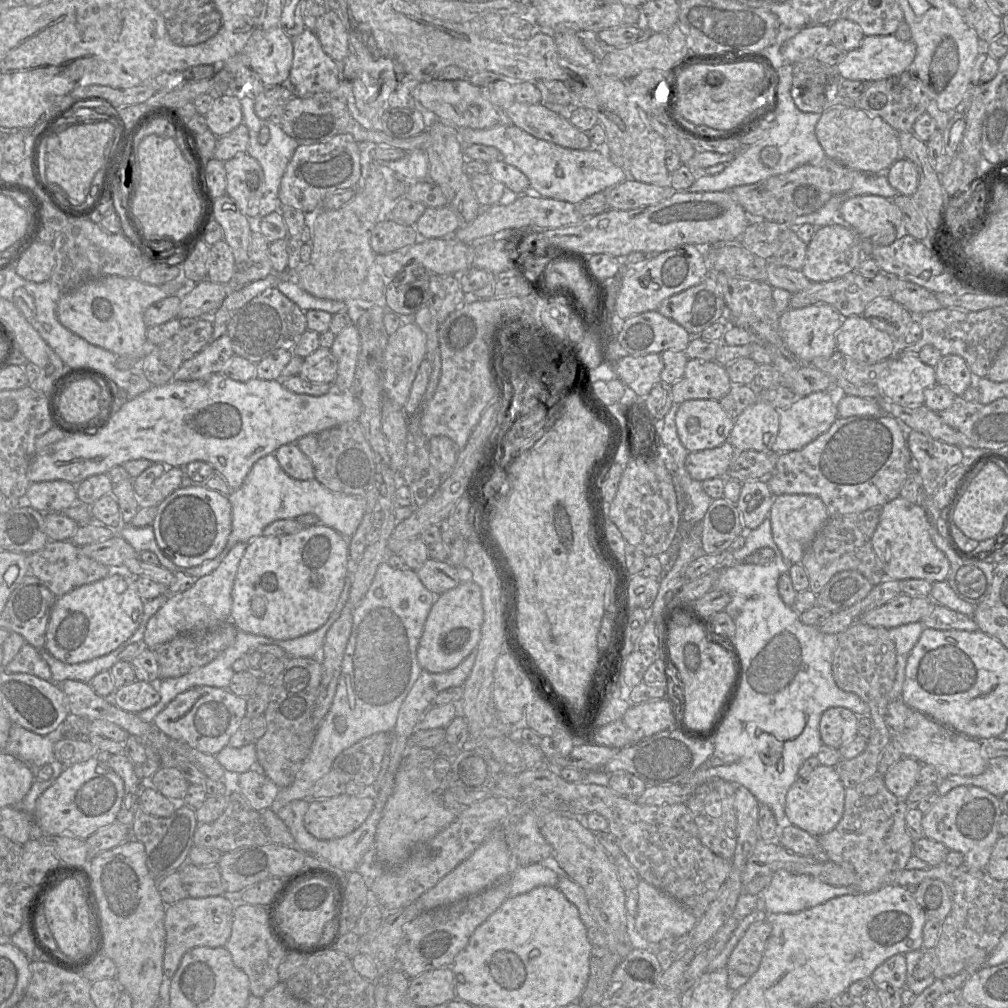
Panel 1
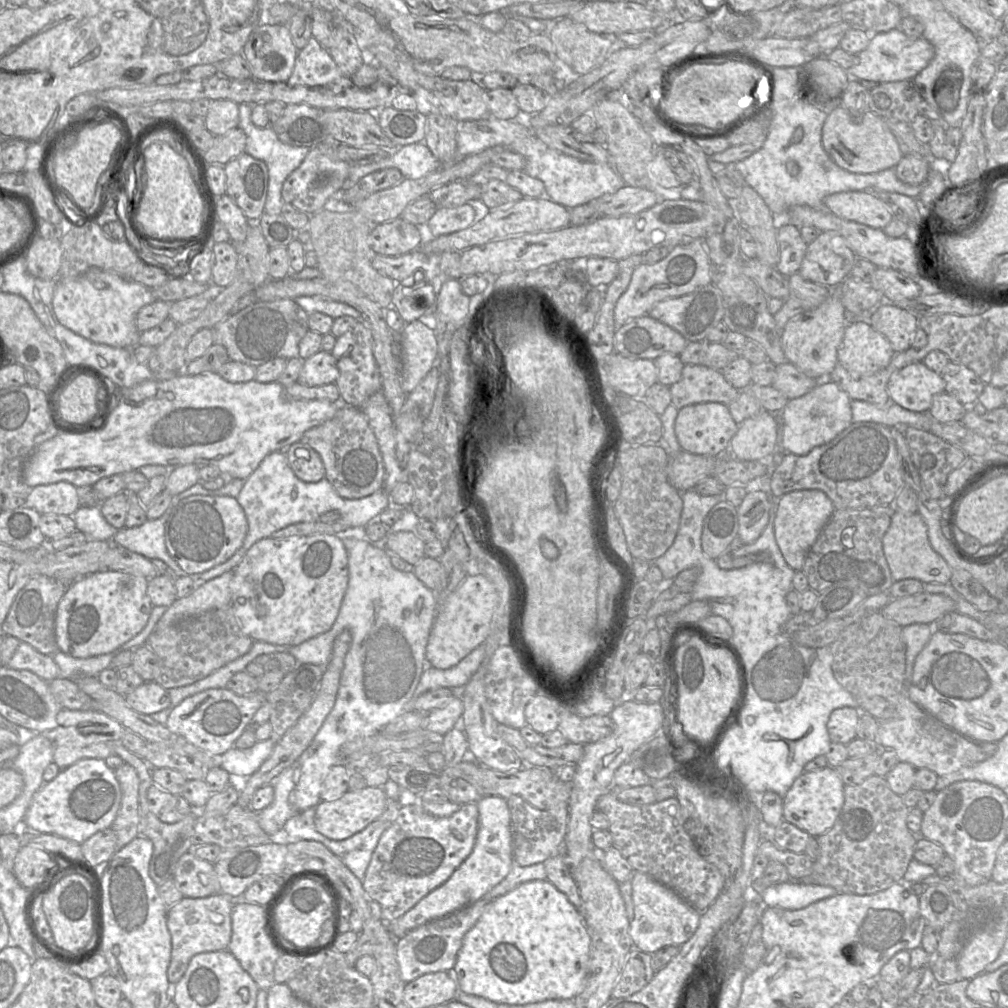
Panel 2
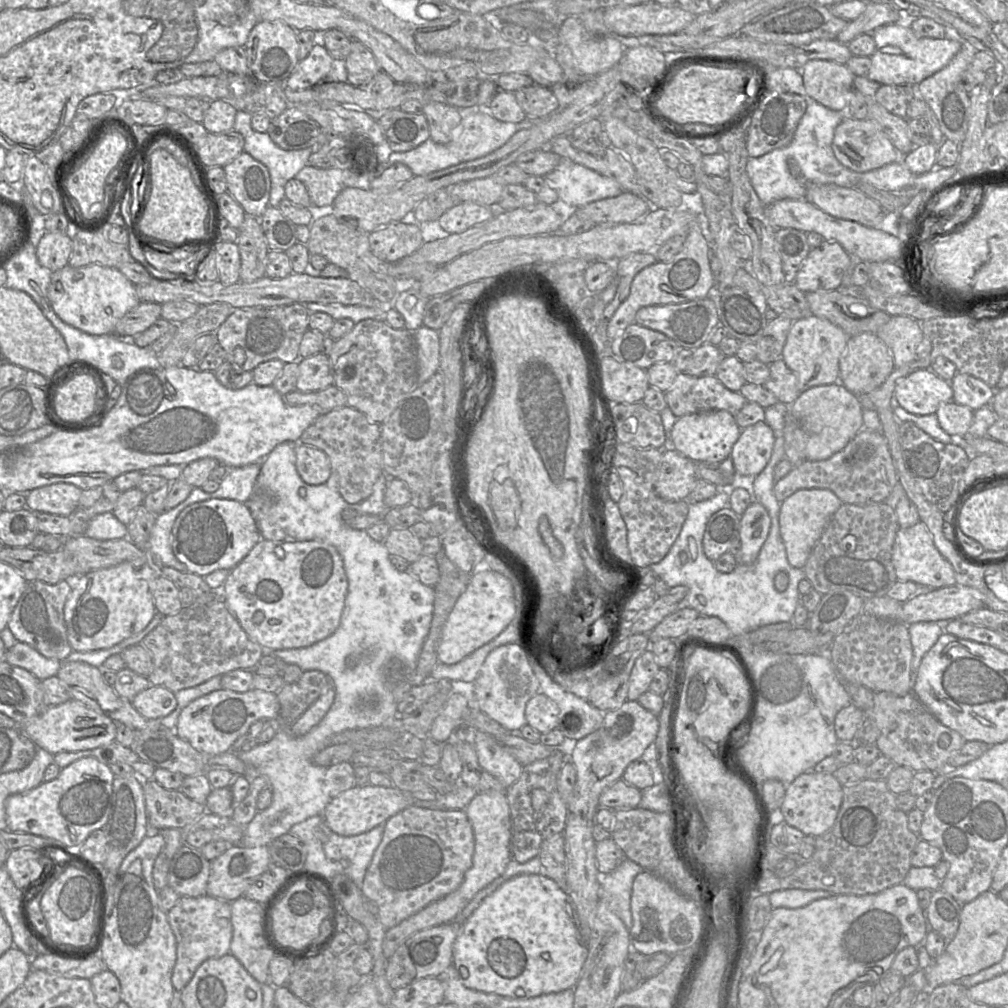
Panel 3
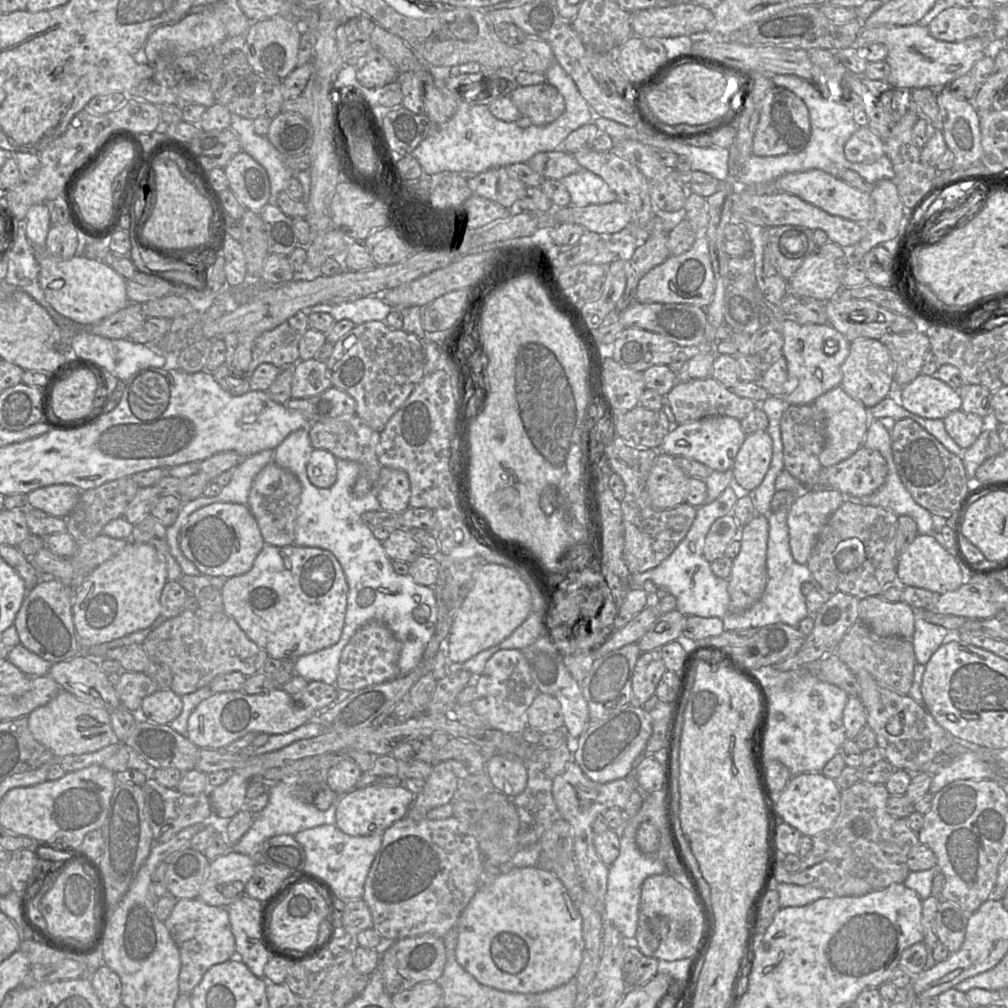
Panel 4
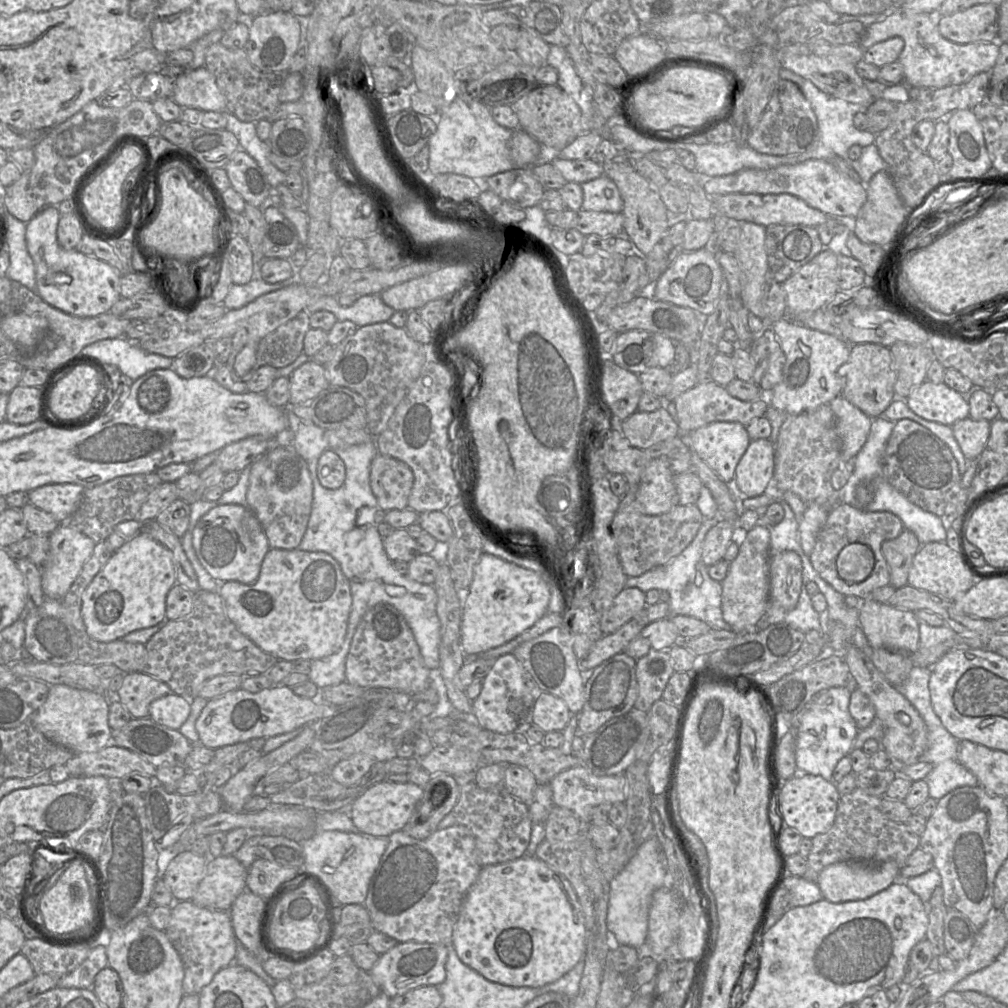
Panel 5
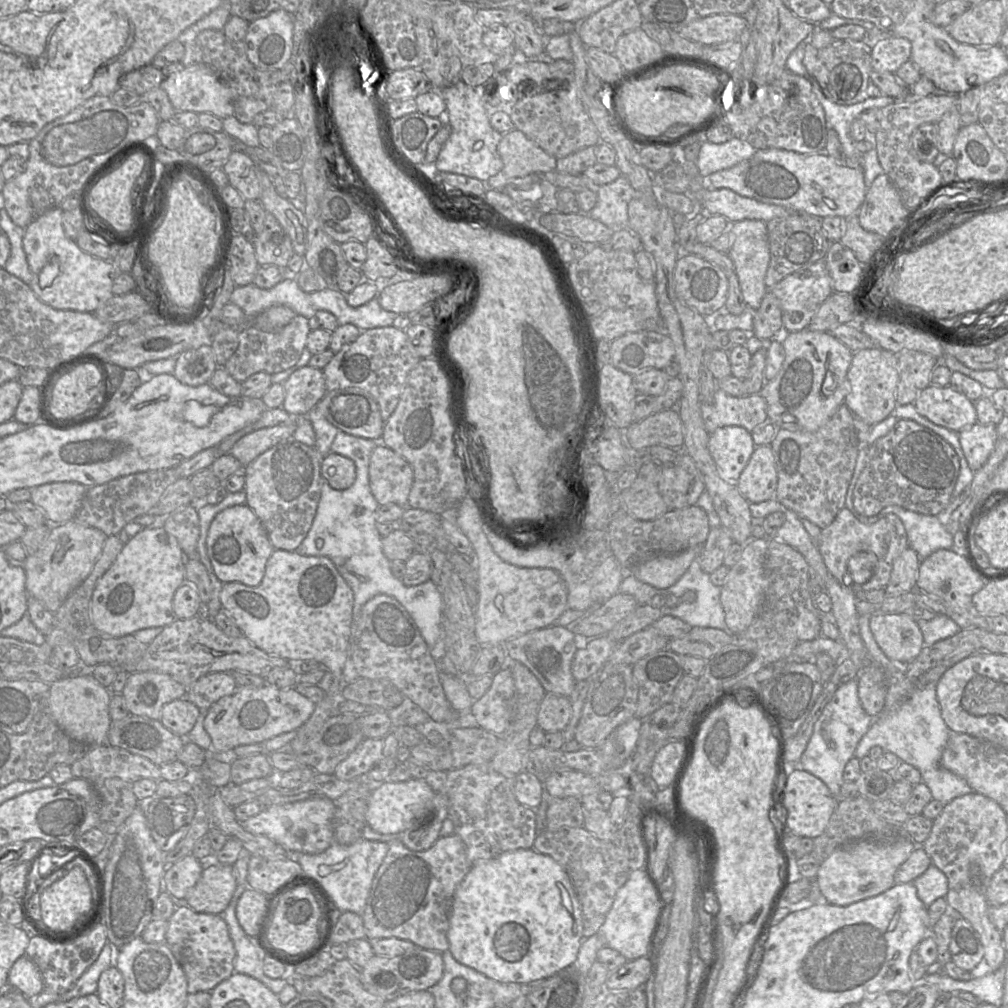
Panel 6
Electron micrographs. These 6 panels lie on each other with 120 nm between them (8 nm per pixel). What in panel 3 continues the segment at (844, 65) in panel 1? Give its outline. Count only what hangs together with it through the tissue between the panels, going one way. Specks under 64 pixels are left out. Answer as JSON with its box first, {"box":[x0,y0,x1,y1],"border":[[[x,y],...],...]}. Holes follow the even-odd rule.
{"box":[866,22,963,85],"border":[[[896,22],[875,29],[872,33],[876,49],[870,57],[871,66],[866,77],[887,85],[917,85],[927,77],[944,68],[959,52],[963,43],[957,37],[927,38],[917,37],[906,22]]]}

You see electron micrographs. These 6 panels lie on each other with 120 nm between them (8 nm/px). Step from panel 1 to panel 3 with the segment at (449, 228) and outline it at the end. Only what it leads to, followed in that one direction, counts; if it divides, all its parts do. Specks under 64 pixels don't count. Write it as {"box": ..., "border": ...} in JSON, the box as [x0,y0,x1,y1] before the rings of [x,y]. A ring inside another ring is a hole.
{"box":[438,202,495,233],"border":[[[475,202],[456,203],[438,219],[448,233],[461,233],[475,225],[490,220],[495,215],[489,207]]]}

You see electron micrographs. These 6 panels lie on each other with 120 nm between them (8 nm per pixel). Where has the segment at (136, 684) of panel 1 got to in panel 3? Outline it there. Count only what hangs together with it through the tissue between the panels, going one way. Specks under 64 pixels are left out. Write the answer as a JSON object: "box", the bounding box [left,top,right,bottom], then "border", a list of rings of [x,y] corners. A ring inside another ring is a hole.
{"box":[132,685,177,720],"border":[[[150,685],[132,700],[133,707],[148,720],[161,720],[177,706],[175,693],[165,687]]]}

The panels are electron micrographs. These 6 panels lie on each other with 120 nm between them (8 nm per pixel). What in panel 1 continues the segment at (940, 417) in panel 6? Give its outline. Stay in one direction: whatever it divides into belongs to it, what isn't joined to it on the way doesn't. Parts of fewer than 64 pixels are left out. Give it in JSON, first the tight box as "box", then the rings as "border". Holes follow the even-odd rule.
{"box":[878,353,936,406],"border":[[[918,353],[894,354],[878,378],[880,394],[905,406],[924,404],[925,390],[936,383],[935,367],[924,363]]]}

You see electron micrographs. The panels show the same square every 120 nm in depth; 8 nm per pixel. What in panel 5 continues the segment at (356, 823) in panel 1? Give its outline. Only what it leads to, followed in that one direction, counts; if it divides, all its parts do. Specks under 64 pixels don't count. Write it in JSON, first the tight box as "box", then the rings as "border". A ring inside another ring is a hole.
{"box":[349,781,423,837],"border":[[[382,781],[372,785],[363,794],[356,798],[349,806],[349,817],[361,834],[368,834],[374,837],[389,837],[393,832],[402,830],[408,822],[416,803],[423,795],[423,788],[413,784],[394,783]]]}

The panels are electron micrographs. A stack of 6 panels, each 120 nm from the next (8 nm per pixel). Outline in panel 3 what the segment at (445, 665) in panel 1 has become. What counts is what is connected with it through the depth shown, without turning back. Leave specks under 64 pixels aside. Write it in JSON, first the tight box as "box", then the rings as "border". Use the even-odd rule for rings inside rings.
{"box":[438,570,516,665],"border":[[[485,570],[473,573],[464,593],[455,603],[443,626],[438,645],[438,661],[453,665],[478,648],[496,638],[516,614],[514,589],[511,581],[502,574]]]}

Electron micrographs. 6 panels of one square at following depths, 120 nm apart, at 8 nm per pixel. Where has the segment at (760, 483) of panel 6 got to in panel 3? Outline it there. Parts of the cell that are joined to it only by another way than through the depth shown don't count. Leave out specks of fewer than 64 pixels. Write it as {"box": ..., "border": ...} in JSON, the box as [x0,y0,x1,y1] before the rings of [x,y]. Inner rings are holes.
{"box":[730,420,773,475],"border":[[[765,420],[743,428],[730,454],[736,475],[758,475],[769,462],[773,447],[773,430]]]}

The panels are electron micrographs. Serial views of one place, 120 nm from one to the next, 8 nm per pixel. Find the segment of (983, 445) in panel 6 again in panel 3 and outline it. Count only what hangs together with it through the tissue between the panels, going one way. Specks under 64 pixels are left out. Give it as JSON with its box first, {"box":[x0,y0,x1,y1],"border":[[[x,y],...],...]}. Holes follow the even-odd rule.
{"box":[935,400,973,438],"border":[[[951,400],[941,403],[935,414],[942,429],[954,438],[962,438],[967,435],[973,413],[970,407]]]}

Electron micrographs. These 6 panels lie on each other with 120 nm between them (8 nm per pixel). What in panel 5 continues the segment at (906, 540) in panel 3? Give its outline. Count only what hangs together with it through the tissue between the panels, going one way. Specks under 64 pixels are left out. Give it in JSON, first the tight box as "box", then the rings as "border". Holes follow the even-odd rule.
{"box":[908,542,978,601],"border":[[[945,542],[921,545],[913,558],[908,575],[908,585],[951,601],[967,592],[977,581],[978,579],[967,568],[960,553],[952,550]]]}

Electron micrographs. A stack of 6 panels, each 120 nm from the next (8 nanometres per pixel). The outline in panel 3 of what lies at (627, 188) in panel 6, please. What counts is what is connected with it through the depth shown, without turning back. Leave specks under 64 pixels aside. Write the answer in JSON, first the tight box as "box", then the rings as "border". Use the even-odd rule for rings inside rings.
{"box":[544,158,624,207],"border":[[[561,158],[557,167],[544,178],[560,200],[575,207],[616,197],[624,191],[614,179],[568,158]]]}

